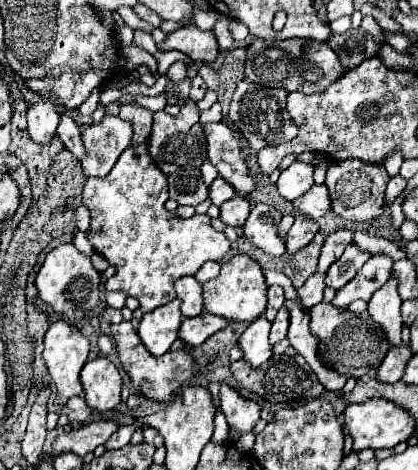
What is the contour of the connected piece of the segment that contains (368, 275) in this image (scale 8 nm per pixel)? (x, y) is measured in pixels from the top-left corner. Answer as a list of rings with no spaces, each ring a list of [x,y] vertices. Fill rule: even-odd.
[[[371,256],[363,268],[359,270],[359,274],[347,282],[335,296],[333,306],[337,308],[347,308],[353,300],[369,300],[387,280],[389,274],[393,270],[393,260],[389,256]]]

